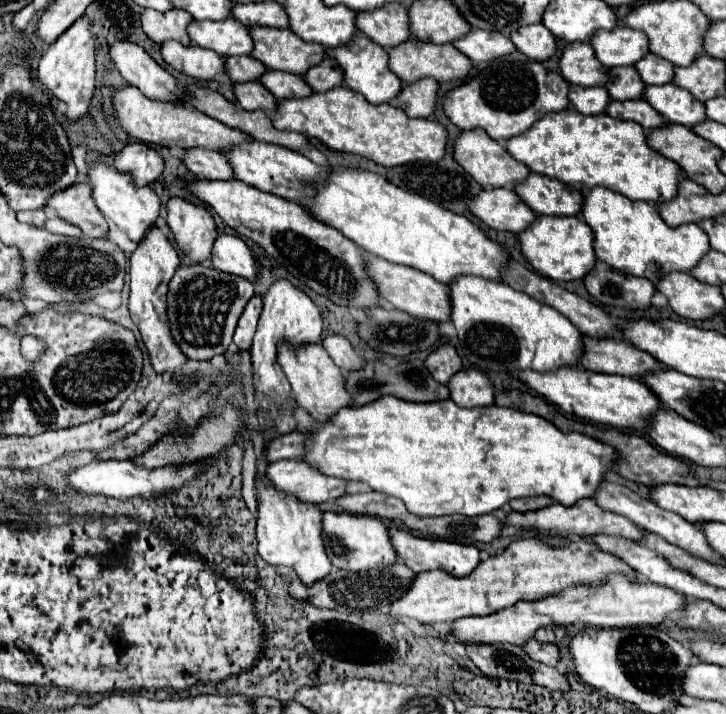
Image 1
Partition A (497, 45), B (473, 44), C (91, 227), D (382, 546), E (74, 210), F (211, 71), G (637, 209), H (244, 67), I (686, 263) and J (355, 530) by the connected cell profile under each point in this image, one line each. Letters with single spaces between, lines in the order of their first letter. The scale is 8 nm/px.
A B
C E
D J
F
G I
H

